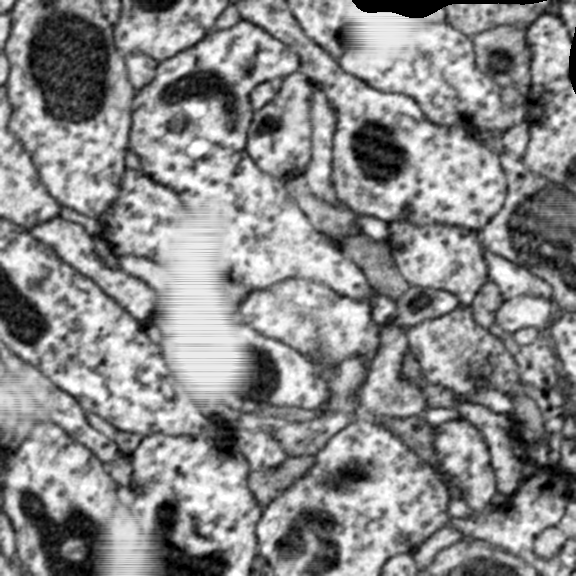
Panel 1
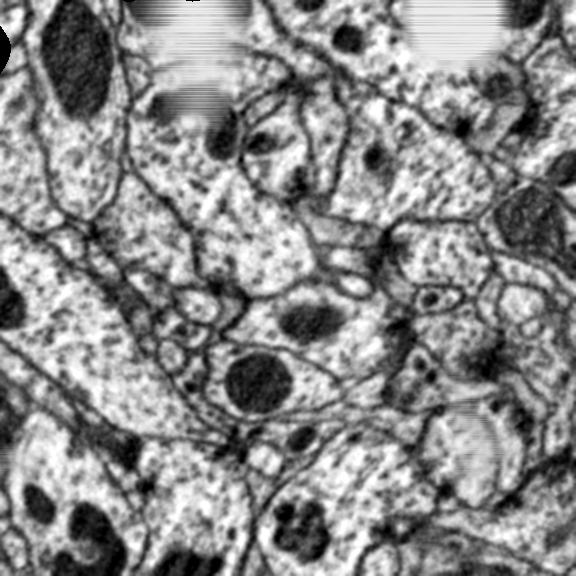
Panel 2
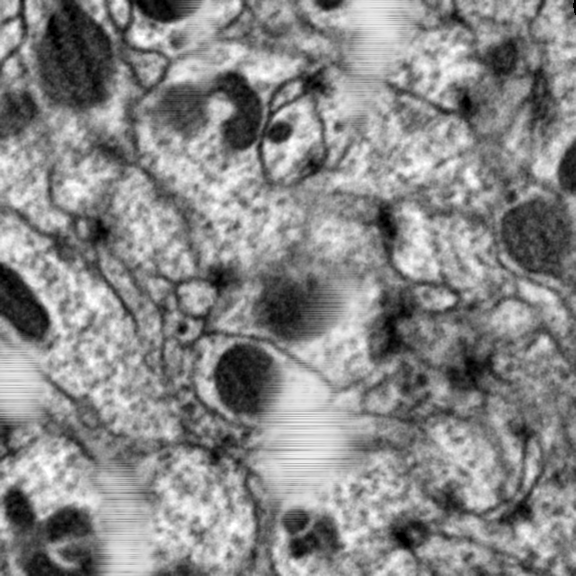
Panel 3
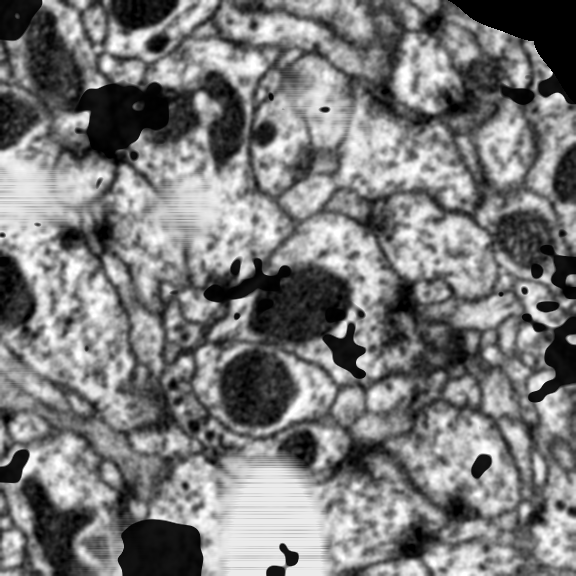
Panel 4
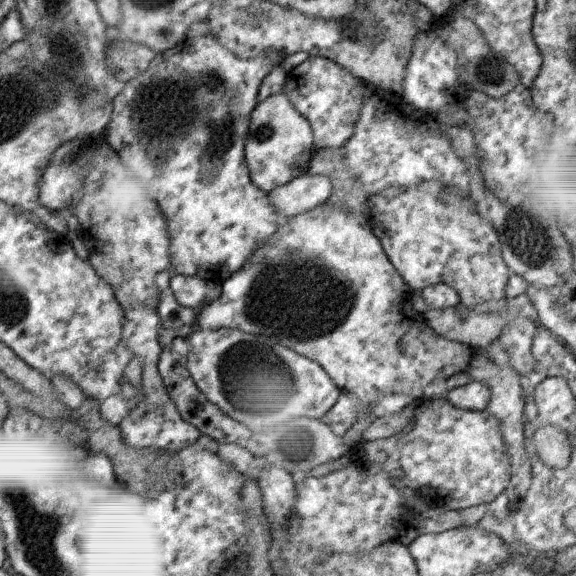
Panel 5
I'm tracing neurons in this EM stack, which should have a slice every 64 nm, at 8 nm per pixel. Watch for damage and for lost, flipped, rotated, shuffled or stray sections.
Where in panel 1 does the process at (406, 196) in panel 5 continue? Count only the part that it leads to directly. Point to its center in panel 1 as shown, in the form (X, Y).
(447, 258)

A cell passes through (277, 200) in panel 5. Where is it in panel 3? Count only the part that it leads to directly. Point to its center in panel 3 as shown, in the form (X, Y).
(401, 146)

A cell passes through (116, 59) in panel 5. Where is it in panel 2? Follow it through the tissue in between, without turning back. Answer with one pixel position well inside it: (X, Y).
(138, 71)

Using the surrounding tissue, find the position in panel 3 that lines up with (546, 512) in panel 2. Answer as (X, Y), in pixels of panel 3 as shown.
(551, 521)

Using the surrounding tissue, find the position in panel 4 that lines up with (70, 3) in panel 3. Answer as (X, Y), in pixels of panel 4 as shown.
(47, 22)

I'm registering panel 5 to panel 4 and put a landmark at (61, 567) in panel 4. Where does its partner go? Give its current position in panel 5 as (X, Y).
(43, 568)

